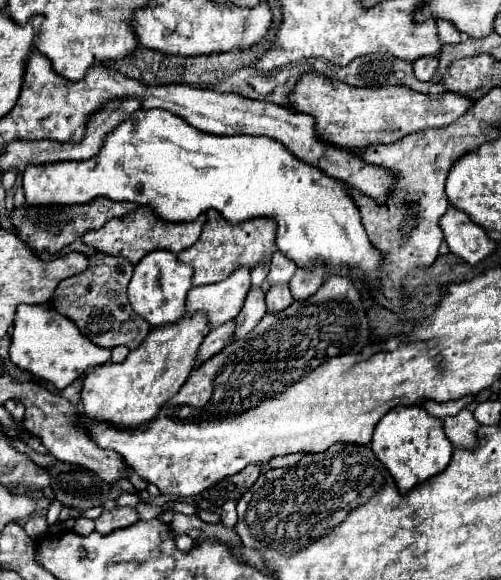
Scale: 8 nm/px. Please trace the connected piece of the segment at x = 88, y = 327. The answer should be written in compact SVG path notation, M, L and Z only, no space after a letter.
M97 254L91 262L91 268L59 282L51 298L51 306L59 314L75 322L81 334L85 334L85 338L89 338L93 344L109 350L115 346L127 346L129 350L135 350L151 332L151 326L143 318L139 318L127 302L127 284L131 280L131 274L133 264L129 260Z

